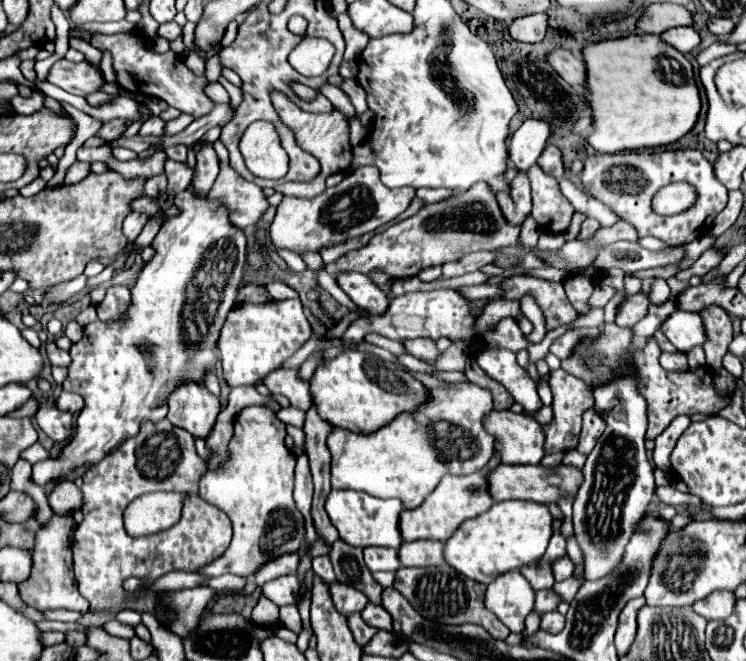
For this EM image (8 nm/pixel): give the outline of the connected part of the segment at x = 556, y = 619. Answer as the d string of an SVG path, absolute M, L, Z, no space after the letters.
M557 610L541 616L541 630L545 630L545 632L561 632L563 624L565 624L565 616L559 614Z

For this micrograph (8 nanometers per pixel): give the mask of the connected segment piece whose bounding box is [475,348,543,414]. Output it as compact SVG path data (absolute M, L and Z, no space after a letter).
M481 350L475 354L477 364L499 384L503 384L519 402L525 412L537 412L543 404L537 396L537 386L529 378L527 370L521 368L515 360L515 354L509 350Z

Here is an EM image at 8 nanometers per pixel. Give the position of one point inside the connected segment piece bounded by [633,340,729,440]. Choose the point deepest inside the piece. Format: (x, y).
(687, 392)

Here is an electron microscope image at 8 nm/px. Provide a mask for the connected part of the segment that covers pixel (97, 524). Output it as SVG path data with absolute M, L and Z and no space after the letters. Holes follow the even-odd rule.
M161 420L159 424L143 424L139 436L125 440L117 452L83 474L81 512L85 518L75 530L73 564L79 592L91 602L91 612L117 614L121 610L135 610L157 616L157 606L165 594L151 592L157 578L173 570L199 572L227 550L231 542L229 516L199 496L199 480L205 472L207 466L195 450L193 436L169 420ZM159 490L185 494L181 519L169 532L131 538L123 528L123 510L137 496ZM131 576L139 578L141 586L135 592L125 592L123 582Z

